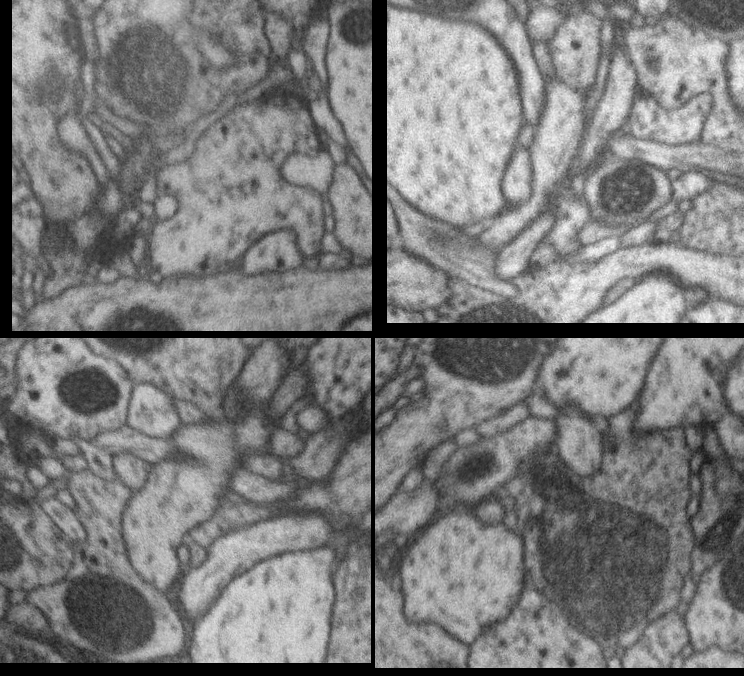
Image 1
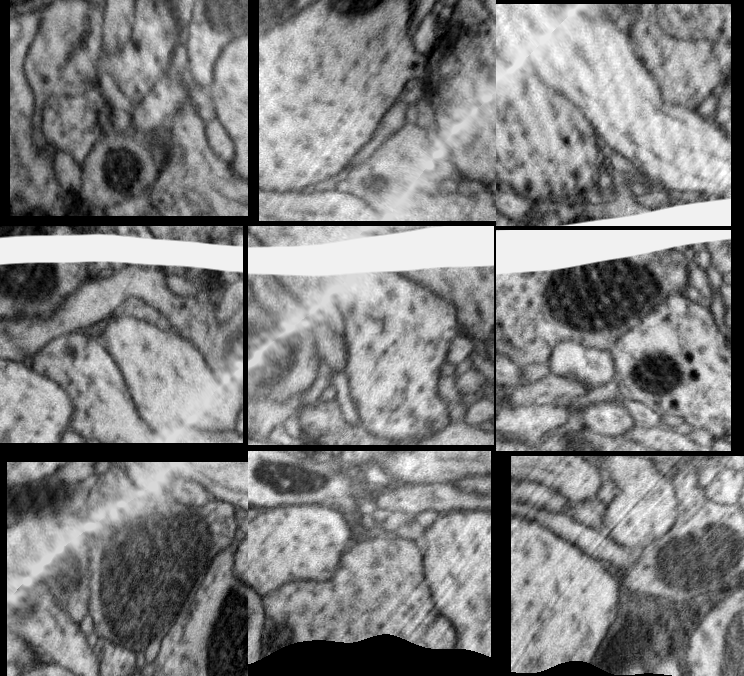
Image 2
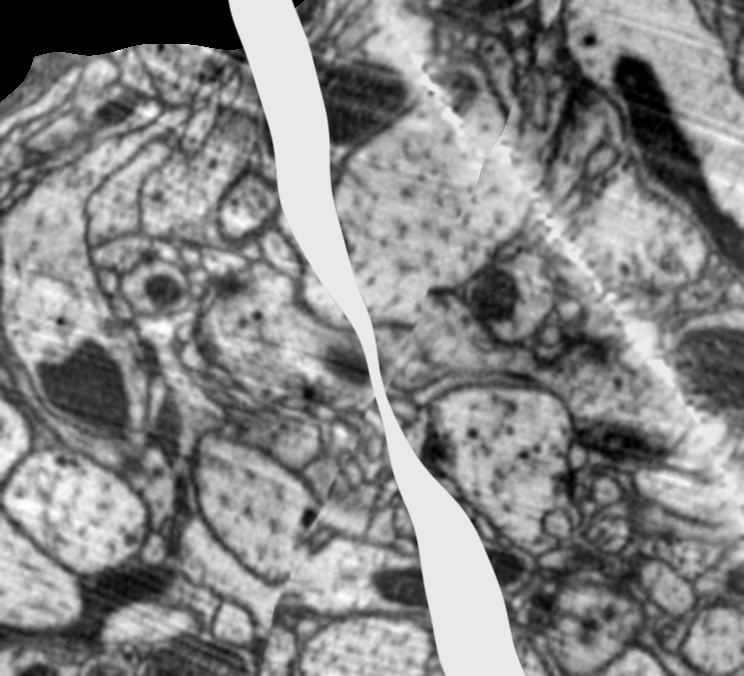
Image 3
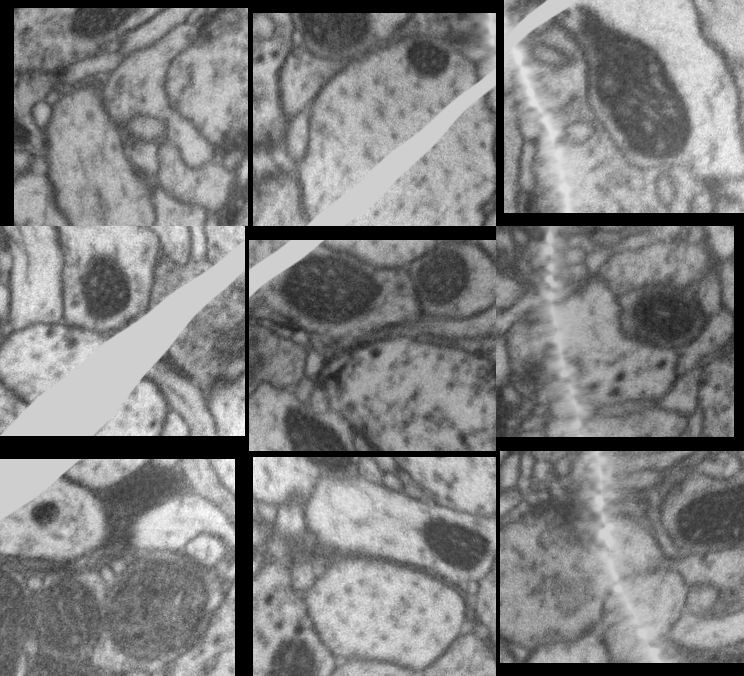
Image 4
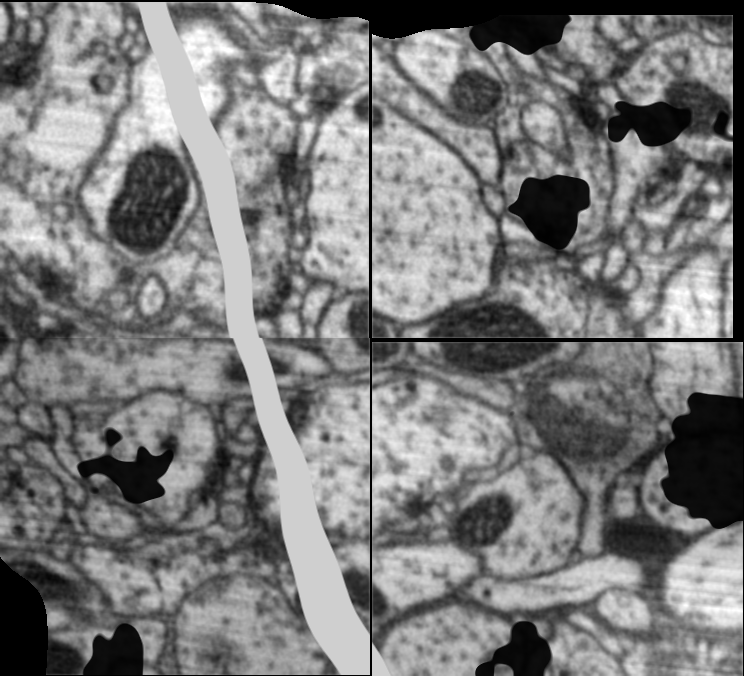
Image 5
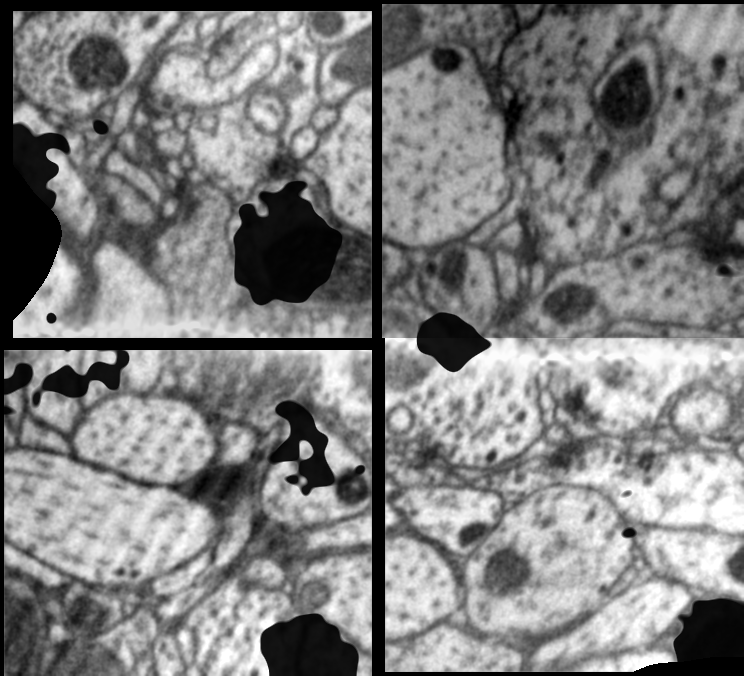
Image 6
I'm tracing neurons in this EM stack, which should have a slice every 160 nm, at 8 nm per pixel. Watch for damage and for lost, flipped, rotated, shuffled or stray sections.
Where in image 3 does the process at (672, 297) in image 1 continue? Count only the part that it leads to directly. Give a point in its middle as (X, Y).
(271, 520)

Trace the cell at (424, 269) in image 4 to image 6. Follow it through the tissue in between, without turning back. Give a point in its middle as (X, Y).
(462, 281)

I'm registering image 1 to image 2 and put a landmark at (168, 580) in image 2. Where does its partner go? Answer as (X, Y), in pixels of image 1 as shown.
(587, 581)

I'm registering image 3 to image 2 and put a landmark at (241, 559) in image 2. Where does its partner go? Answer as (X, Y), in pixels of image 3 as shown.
(297, 666)

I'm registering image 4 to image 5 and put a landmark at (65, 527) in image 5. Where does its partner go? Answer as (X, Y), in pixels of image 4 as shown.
(725, 432)

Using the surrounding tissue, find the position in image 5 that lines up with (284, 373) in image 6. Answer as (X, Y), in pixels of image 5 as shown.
(557, 434)

